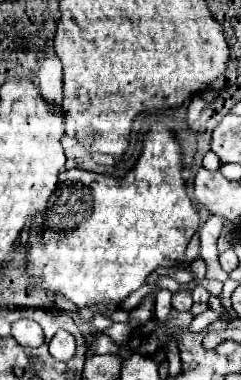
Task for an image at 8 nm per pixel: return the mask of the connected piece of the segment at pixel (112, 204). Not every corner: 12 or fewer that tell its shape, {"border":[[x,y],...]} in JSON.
{"border":[[160,125],[120,181],[60,173],[26,253],[82,321],[182,263],[200,215]]}

